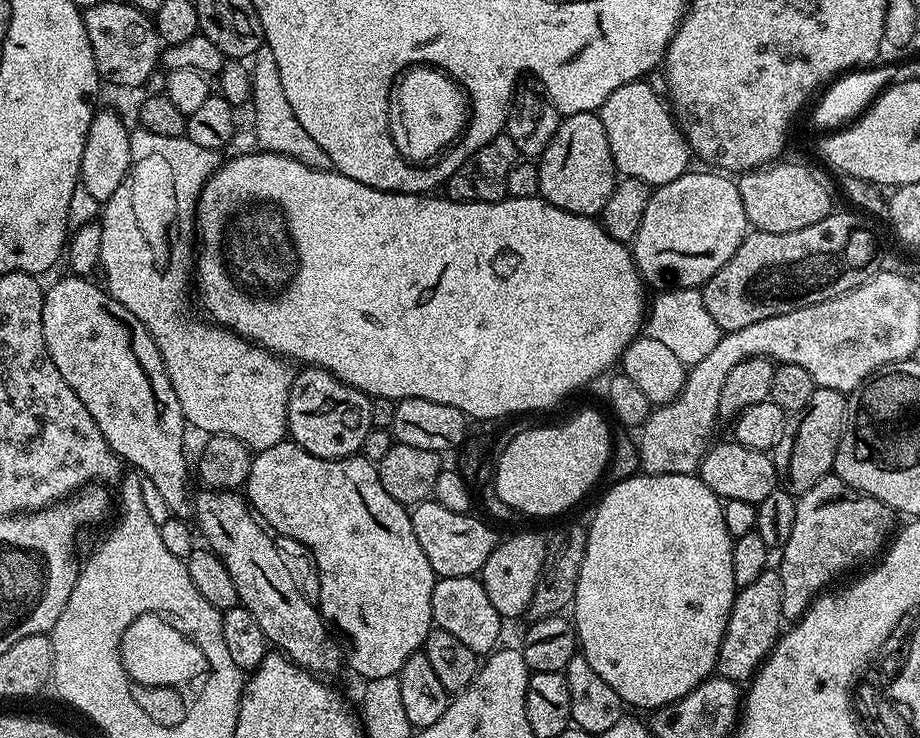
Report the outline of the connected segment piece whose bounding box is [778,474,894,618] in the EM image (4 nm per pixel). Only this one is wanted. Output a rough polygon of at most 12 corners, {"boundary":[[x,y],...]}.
{"boundary":[[835,474],[803,492],[779,553],[785,617],[875,561],[891,508]]}

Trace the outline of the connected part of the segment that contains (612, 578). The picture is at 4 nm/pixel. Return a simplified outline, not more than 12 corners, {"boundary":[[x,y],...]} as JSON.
{"boundary":[[720,497],[600,500],[582,655],[655,710],[713,675],[738,591]]}

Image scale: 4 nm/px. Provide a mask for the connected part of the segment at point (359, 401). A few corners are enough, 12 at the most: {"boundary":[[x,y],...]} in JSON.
{"boundary":[[325,368],[293,375],[288,431],[327,460],[357,455],[373,397]]}

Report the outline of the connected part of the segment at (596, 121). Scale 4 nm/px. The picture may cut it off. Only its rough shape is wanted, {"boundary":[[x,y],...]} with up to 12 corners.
{"boundary":[[596,112],[563,117],[540,196],[599,217],[618,179]]}

